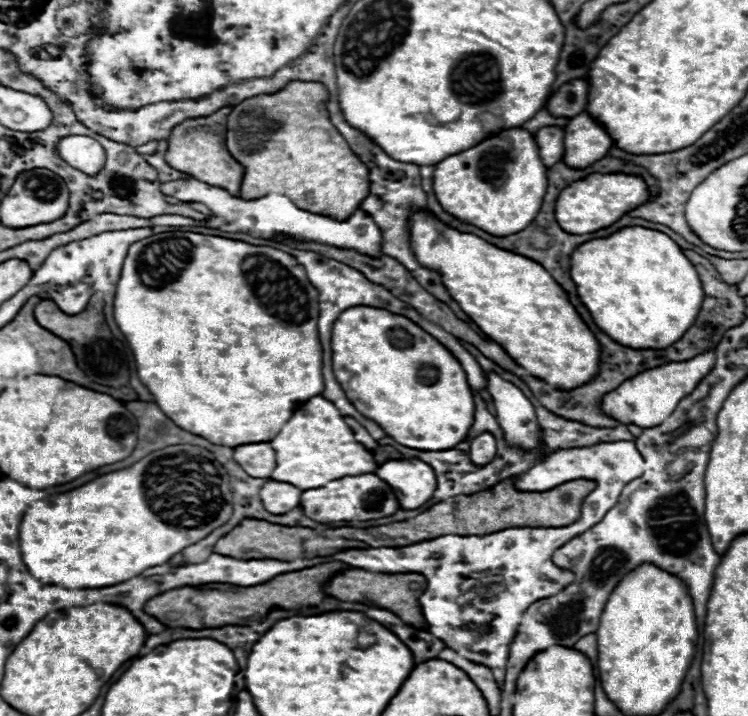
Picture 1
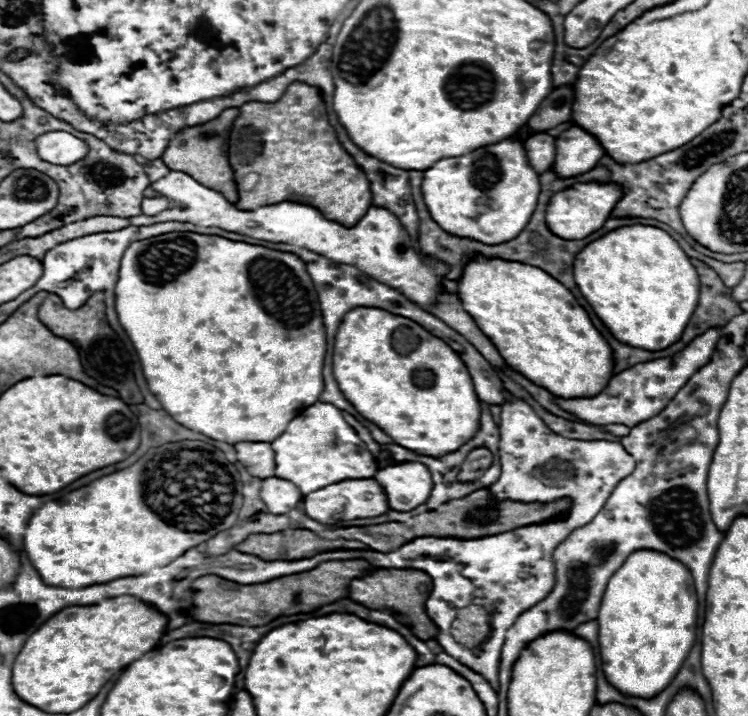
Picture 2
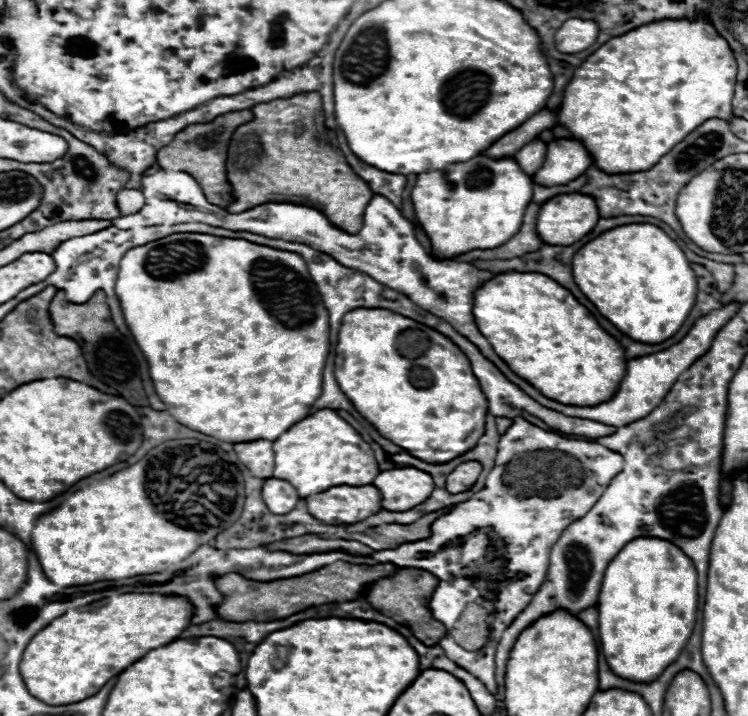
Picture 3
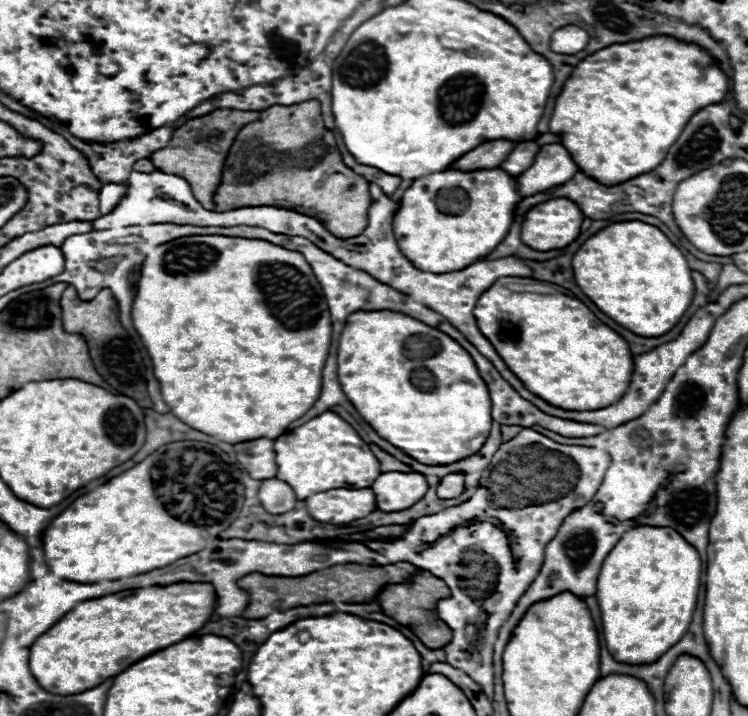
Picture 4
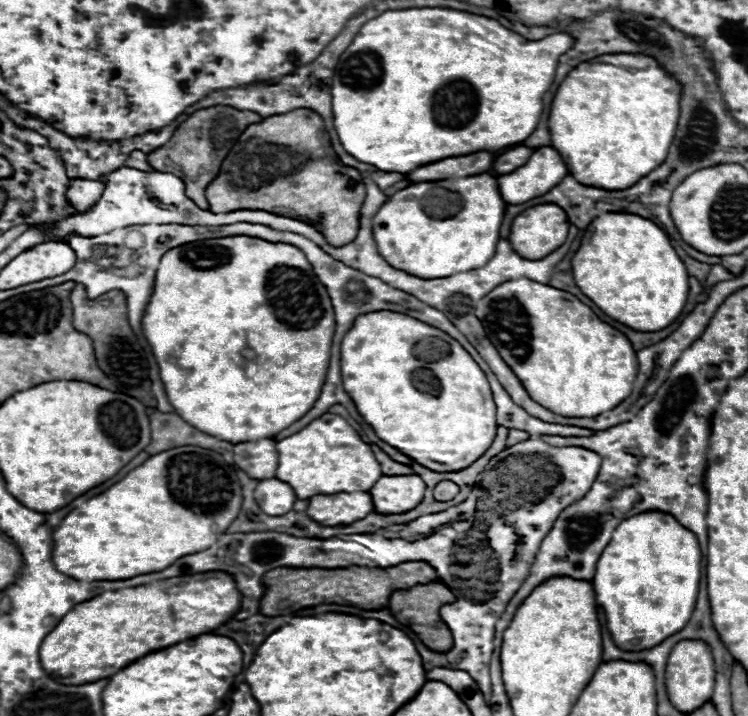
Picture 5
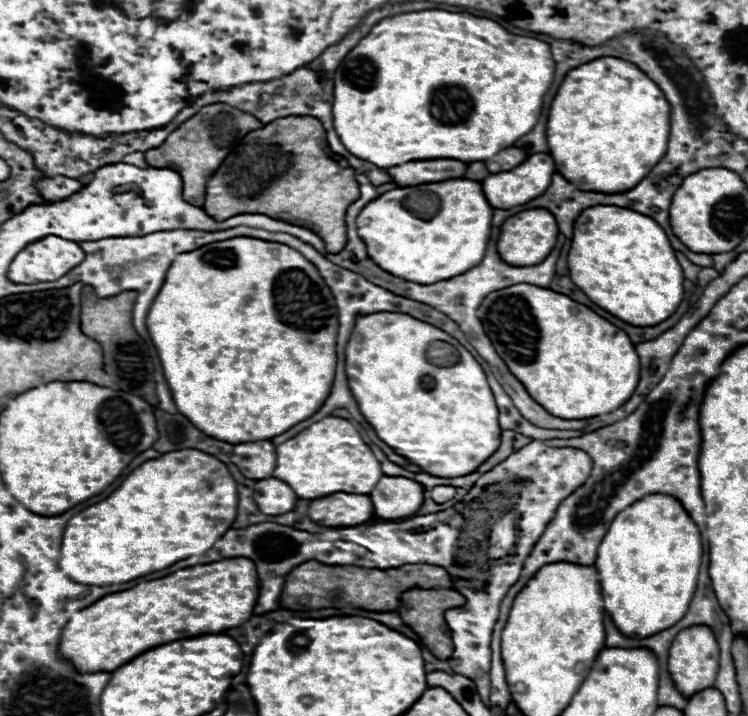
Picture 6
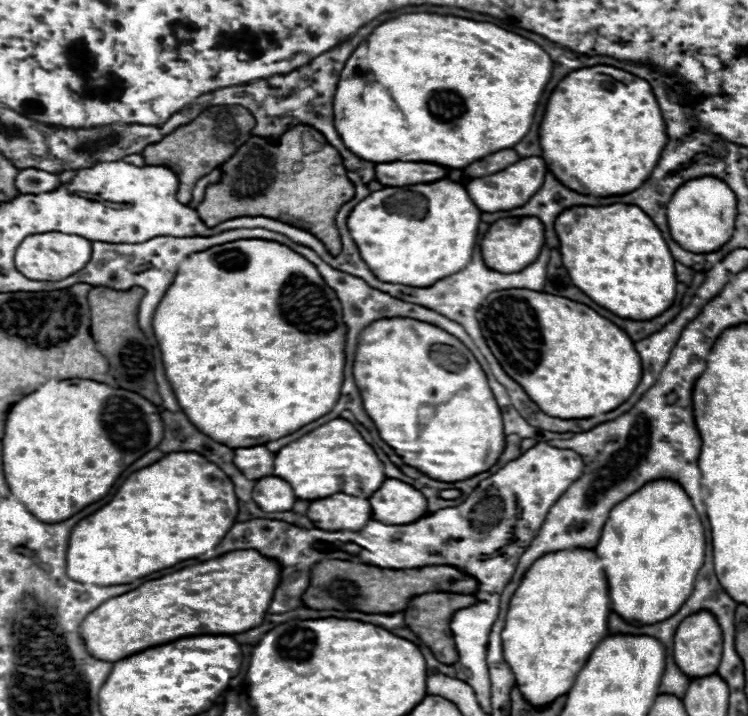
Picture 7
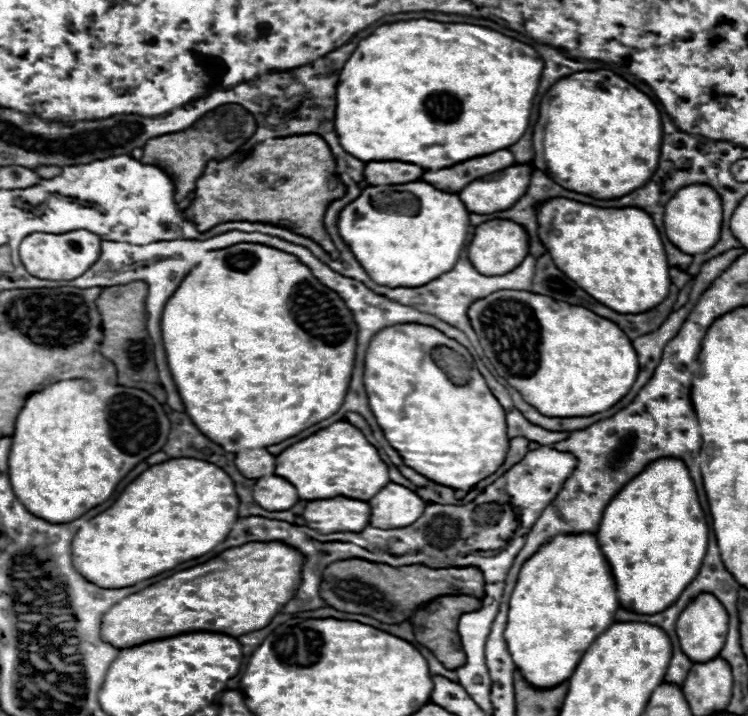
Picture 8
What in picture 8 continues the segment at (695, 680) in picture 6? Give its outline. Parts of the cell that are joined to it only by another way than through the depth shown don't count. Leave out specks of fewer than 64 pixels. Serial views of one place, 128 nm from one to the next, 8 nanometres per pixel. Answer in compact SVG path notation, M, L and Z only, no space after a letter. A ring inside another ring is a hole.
M708 592L696 596L696 600L690 600L690 604L678 616L676 624L680 648L692 662L708 662L716 658L716 654L720 654L726 642L726 632L728 632L728 612L722 608L720 600L716 600L716 596Z

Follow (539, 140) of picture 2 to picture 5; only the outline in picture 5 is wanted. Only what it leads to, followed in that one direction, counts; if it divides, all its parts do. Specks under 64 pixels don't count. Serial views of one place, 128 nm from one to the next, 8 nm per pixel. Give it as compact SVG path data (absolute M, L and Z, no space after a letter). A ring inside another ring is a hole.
M514 146L514 148L506 148L498 154L498 158L494 160L494 170L498 174L510 174L516 168L524 166L528 162L528 158L532 156L532 148L526 146Z

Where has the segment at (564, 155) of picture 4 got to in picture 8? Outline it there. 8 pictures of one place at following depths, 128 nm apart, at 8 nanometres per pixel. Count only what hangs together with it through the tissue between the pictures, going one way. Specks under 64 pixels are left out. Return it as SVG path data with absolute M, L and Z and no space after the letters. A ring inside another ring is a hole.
M516 164L512 168L504 168L504 172L492 172L492 176L484 176L484 180L468 184L468 188L460 192L460 200L470 214L506 210L526 192L530 172L532 164Z

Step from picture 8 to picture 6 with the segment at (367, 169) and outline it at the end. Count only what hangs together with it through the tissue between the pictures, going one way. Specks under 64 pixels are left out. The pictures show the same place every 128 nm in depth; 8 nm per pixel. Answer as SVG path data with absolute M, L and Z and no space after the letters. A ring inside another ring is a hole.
M416 160L408 164L398 164L396 168L386 168L392 182L398 186L416 186L424 182L442 182L450 178L460 178L466 172L464 162L458 160Z

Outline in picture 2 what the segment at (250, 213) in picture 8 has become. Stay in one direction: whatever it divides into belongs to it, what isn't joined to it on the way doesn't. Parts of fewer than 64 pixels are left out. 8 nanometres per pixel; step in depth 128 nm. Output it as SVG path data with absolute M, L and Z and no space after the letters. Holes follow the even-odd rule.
M294 82L278 102L244 104L230 130L228 160L240 194L236 202L240 210L298 200L298 204L318 208L328 220L352 228L372 204L370 184L352 156L338 144L316 86ZM250 172L258 174L258 184L248 192L242 188L242 178Z

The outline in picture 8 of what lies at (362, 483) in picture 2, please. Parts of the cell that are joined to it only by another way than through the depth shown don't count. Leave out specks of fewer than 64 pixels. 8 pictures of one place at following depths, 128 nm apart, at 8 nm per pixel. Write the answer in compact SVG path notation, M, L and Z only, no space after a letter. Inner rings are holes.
M336 496L332 500L312 500L306 504L302 518L308 528L320 530L322 534L360 532L368 526L370 506L344 496Z

